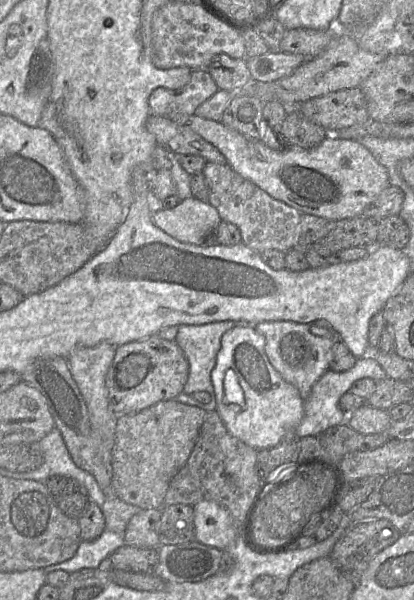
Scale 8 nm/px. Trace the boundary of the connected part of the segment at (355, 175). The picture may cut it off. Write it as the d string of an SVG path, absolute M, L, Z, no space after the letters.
M195 114L170 119L190 127L217 147L225 156L227 165L235 172L301 214L310 214L333 222L358 217L365 213L385 188L391 186L387 168L356 140L340 139L329 134L321 144L312 149L289 145L283 151L276 151L260 140L247 138L222 122Z

